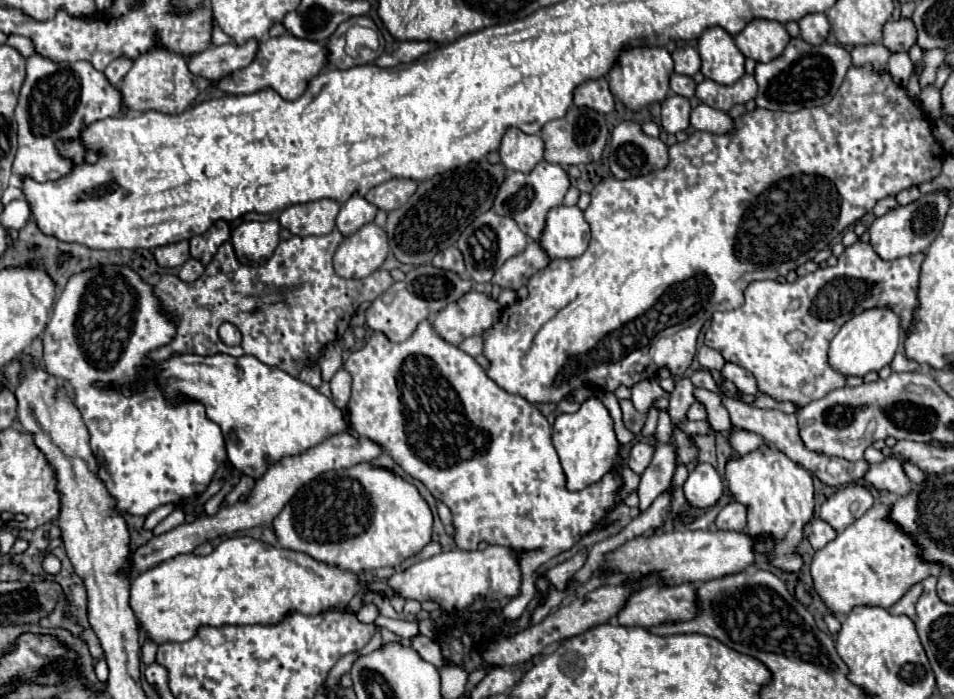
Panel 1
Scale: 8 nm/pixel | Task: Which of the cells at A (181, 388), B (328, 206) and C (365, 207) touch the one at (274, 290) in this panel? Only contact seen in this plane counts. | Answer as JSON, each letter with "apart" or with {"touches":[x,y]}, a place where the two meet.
{"A":{"touches":[232,356]},"B":{"touches":[314,235]},"C":{"touches":[339,231]}}

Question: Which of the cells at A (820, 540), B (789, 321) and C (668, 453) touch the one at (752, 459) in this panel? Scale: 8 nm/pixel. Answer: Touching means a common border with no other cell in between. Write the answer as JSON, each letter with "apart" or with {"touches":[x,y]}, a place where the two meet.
{"A":{"touches":[804,526]},"B":"apart","C":"apart"}

